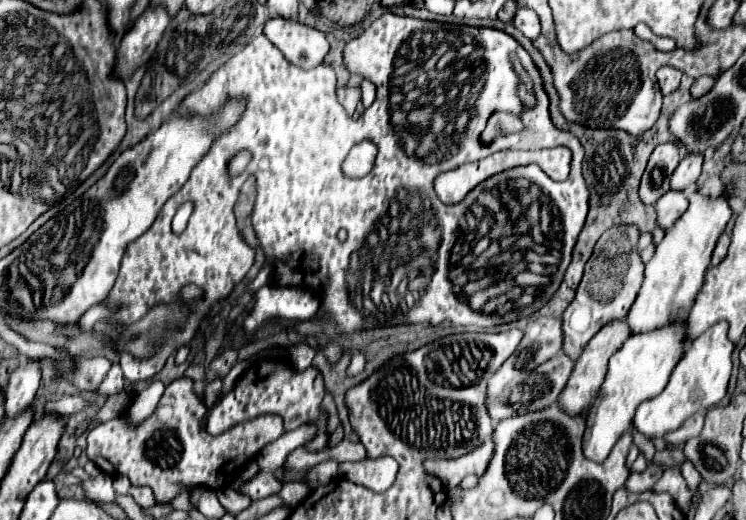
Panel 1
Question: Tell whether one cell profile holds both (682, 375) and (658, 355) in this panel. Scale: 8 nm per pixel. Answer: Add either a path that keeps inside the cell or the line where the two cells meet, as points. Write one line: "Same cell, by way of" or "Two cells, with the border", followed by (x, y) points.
Two cells, with the border (632, 423), (638, 405), (641, 405), (642, 401), (653, 399), (666, 388), (672, 371), (686, 354), (689, 341)

